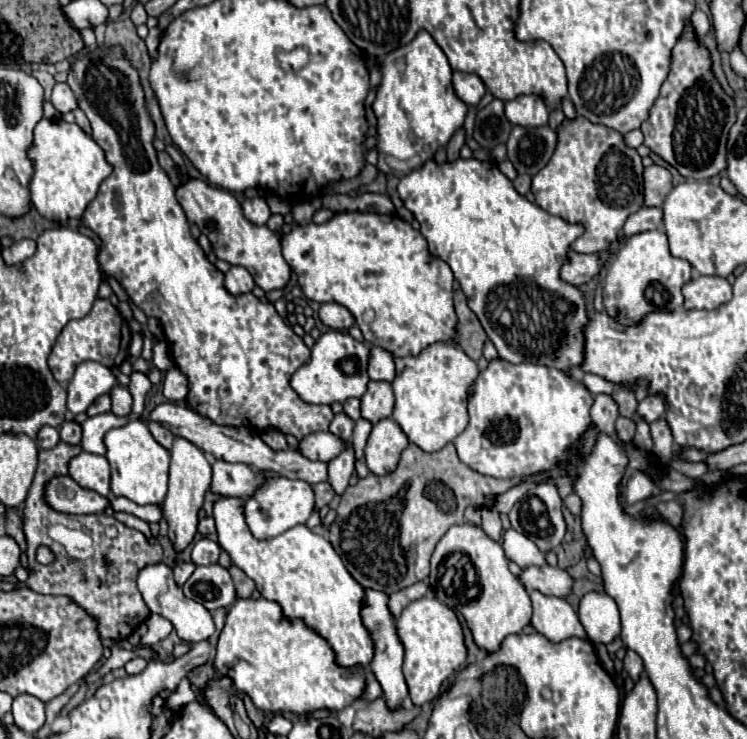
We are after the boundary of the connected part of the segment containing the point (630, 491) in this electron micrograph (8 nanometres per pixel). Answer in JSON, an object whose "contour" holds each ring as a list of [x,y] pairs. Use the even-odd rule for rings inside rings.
{"contour":[[[635,471],[628,479],[625,498],[629,505],[644,500],[650,496],[658,496],[662,491],[645,474]]]}

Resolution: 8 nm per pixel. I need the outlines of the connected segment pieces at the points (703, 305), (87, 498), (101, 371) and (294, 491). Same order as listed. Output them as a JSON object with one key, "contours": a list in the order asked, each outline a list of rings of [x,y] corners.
{"contours":[[[[697,276],[683,286],[685,308],[713,310],[731,300],[731,284],[721,276]]],[[[57,476],[47,484],[45,500],[51,508],[67,514],[101,514],[109,508],[109,498],[81,488],[71,476]]],[[[81,362],[75,370],[75,376],[71,378],[67,392],[69,392],[69,400],[67,400],[67,408],[73,414],[85,412],[87,406],[107,394],[113,386],[117,384],[111,368],[99,364],[99,362]]],[[[275,476],[267,482],[263,482],[255,490],[255,494],[243,498],[241,506],[243,506],[245,522],[247,522],[249,530],[253,532],[253,536],[259,540],[271,540],[297,524],[305,524],[305,520],[313,512],[313,490],[303,480]]]]}

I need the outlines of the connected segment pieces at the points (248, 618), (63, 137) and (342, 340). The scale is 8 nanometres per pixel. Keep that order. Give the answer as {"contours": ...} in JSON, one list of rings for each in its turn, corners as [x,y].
{"contours":[[[[237,598],[235,604],[227,610],[225,626],[219,634],[217,652],[213,660],[213,668],[217,676],[227,676],[233,680],[233,686],[239,692],[245,692],[253,704],[265,714],[307,714],[313,710],[343,710],[355,698],[363,694],[365,688],[365,670],[361,668],[337,668],[333,650],[321,636],[317,636],[311,628],[307,628],[301,620],[289,622],[281,616],[281,608],[277,602],[265,598]]],[[[41,118],[33,130],[33,144],[27,148],[27,156],[33,162],[33,176],[29,182],[33,208],[49,220],[81,218],[87,204],[95,198],[99,184],[113,170],[105,162],[105,154],[95,140],[77,124],[67,124],[63,120],[51,122]]],[[[329,330],[313,346],[311,362],[301,366],[293,374],[291,386],[301,396],[301,400],[309,404],[333,404],[333,402],[345,402],[347,398],[361,398],[367,392],[369,384],[367,376],[369,354],[371,354],[369,346],[357,342],[351,334]]]]}

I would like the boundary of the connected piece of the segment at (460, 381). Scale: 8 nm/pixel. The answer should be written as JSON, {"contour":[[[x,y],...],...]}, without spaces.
{"contour":[[[435,342],[417,356],[395,358],[399,374],[393,380],[395,410],[391,418],[401,426],[409,442],[425,452],[437,452],[453,442],[467,426],[467,388],[479,368],[461,348],[449,342]]]}

